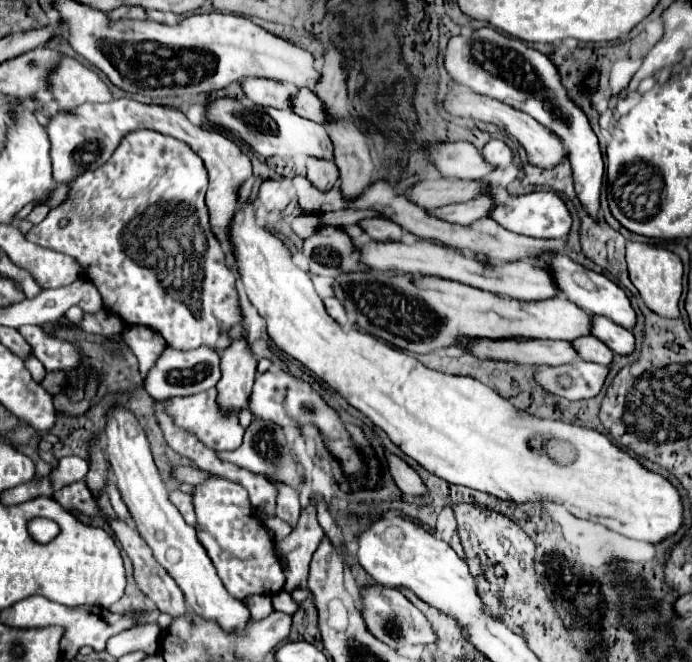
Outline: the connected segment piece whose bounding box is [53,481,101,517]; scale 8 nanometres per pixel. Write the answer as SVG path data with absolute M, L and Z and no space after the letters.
M77 481L71 485L65 485L63 489L53 493L53 499L59 501L65 509L77 509L83 515L95 517L101 513L97 499L93 497L91 489L85 485L85 481Z

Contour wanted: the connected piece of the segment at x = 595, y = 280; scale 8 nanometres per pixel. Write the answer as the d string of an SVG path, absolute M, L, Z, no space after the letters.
M567 255L555 257L555 261L551 261L551 269L555 271L555 281L561 285L561 293L567 295L575 305L579 305L581 309L585 309L591 315L607 317L607 319L611 319L613 323L617 323L617 325L621 325L625 329L635 327L637 315L635 315L635 311L631 307L631 301L625 295L625 291L619 285L615 285L611 279L573 263Z

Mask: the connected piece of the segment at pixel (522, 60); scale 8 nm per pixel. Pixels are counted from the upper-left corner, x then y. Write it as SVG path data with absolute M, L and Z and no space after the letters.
M483 27L477 29L471 37L451 37L445 53L445 69L457 83L473 89L479 95L503 101L505 105L531 115L555 137L559 137L573 167L575 193L581 199L583 207L593 217L597 217L603 179L603 155L599 149L599 139L593 133L587 115L569 97L559 69L547 55L527 47L519 39L497 33L493 27Z

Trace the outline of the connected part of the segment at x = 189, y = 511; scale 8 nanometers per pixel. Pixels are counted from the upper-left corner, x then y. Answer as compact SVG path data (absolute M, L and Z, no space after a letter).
M173 491L173 493L169 493L169 499L171 499L171 503L179 509L179 513L183 515L183 519L185 519L189 525L195 525L195 511L193 511L193 505L191 505L191 497L189 497L189 493Z

